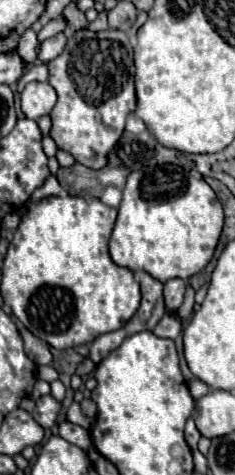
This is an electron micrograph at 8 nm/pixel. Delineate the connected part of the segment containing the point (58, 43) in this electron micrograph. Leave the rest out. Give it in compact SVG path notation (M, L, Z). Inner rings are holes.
M59 33L59 35L55 35L55 37L47 39L47 41L41 41L39 43L39 51L37 51L37 59L43 61L43 63L53 61L57 55L63 53L65 43L67 43L67 39L65 39L63 33Z

